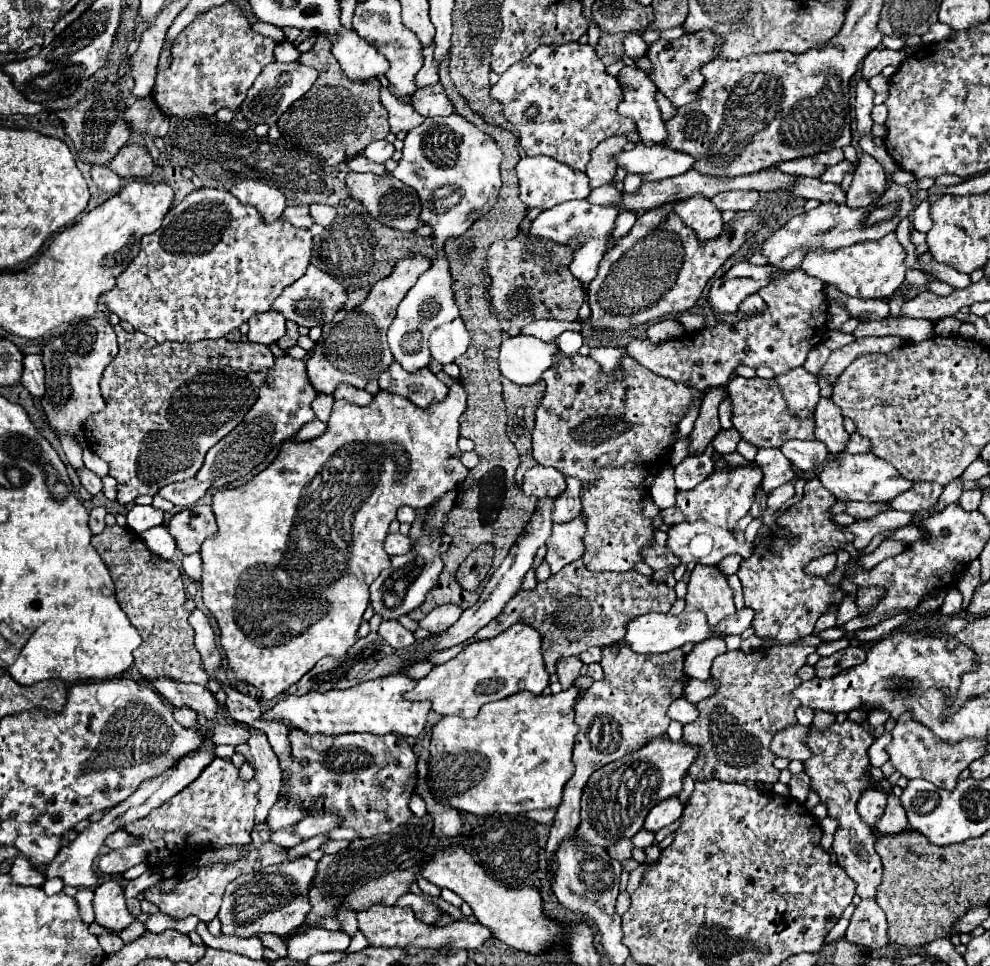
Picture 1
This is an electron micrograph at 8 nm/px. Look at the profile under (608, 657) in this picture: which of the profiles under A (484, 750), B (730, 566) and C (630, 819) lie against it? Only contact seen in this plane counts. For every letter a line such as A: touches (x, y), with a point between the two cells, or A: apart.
A: touches (572, 750)
B: apart
C: touches (603, 766)

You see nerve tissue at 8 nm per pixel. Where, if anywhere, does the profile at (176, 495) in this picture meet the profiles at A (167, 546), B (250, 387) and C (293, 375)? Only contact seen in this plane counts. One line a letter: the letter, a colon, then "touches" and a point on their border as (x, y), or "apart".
A: apart
B: touches (174, 482)
C: touches (203, 481)

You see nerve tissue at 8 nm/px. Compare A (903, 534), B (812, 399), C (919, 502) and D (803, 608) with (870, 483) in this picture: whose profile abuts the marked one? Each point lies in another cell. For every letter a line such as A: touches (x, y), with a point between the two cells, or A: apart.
A: apart
B: apart
C: touches (901, 493)
D: touches (825, 487)

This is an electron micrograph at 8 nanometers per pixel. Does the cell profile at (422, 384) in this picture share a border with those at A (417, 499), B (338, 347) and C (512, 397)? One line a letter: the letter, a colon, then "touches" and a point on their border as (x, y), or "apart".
A: touches (411, 400)
B: touches (385, 369)
C: apart

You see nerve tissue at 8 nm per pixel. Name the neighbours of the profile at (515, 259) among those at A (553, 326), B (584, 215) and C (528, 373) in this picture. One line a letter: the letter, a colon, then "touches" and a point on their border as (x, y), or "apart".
A: touches (548, 318)
B: touches (575, 277)
C: touches (513, 336)

